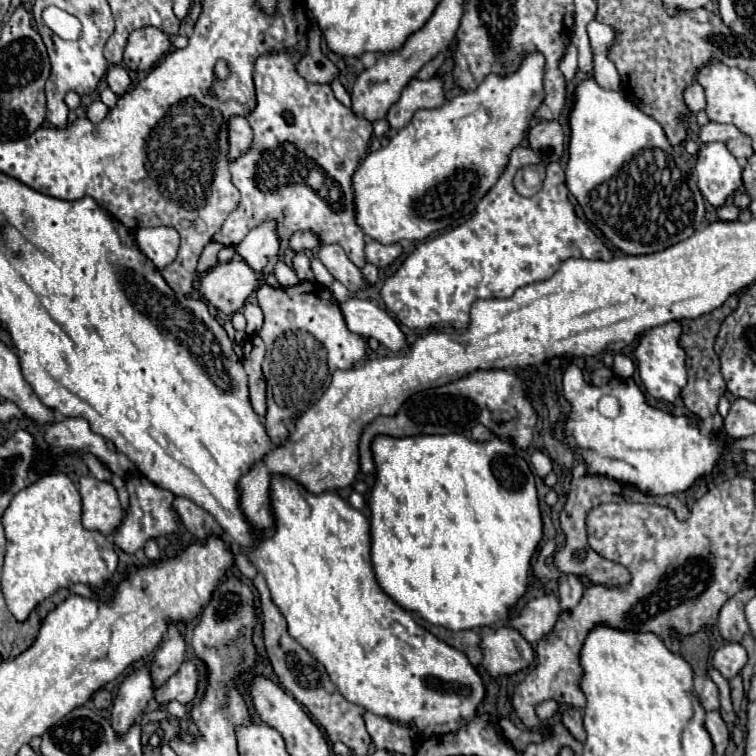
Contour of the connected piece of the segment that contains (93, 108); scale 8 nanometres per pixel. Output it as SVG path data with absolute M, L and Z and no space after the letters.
M93 101L89 107L87 107L87 117L91 119L91 123L99 123L107 117L109 113L109 107L103 103L103 101Z

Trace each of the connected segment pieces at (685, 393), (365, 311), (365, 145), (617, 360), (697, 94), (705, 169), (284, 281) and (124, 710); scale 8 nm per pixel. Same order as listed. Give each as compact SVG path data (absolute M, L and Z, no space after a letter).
M729 297L719 309L707 313L707 315L701 315L699 319L683 319L681 321L681 327L683 327L683 333L681 333L681 341L679 345L685 349L685 355L687 355L687 373L689 373L689 383L687 387L681 391L681 397L683 397L683 403L685 407L699 419L707 419L711 415L717 413L717 403L719 399L725 395L727 387L725 387L725 379L719 371L719 357L717 353L713 351L713 343L715 343L715 337L719 333L719 327L721 323L725 321L727 315L731 315L737 307L737 297Z
M349 297L343 303L339 303L339 309L349 331L365 339L373 337L391 351L401 351L407 347L405 335L401 333L399 325L387 315L385 309L377 307L369 299Z
M285 49L261 55L255 61L257 107L247 115L255 131L255 147L231 161L231 175L241 191L241 203L227 217L215 241L237 245L259 223L275 219L279 221L281 243L295 231L311 229L323 239L323 245L341 245L347 257L361 269L367 263L363 251L365 233L355 219L351 177L367 155L373 129L367 119L359 119L349 107L341 105L329 85L305 81L295 69L297 63L297 53Z
M618 353L614 356L612 364L613 372L620 377L631 377L636 369L634 360L630 359L622 353Z
M693 81L685 89L685 103L687 103L691 113L697 113L697 111L705 109L705 91L703 91L703 87L697 81Z
M707 143L697 155L699 189L713 207L725 205L727 197L741 187L741 165L725 143Z
M279 261L279 263L273 267L273 271L275 271L275 277L279 279L279 283L281 283L283 287L293 287L293 285L299 283L295 271L293 271L291 267L287 267L283 261Z
M151 663L133 669L125 677L111 711L111 725L115 731L127 731L133 725L133 719L141 715L147 703L153 699L153 689Z

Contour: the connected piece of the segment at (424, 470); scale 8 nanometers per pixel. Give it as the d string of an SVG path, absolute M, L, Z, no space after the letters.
M379 435L373 443L373 459L377 465L377 483L371 491L369 497L369 507L371 507L371 561L373 561L373 571L375 577L381 585L381 589L403 609L417 613L425 621L433 625L441 625L451 631L463 631L463 629L475 629L475 627L491 627L495 623L503 623L509 615L509 611L517 605L517 601L527 593L529 585L529 563L531 557L543 537L543 521L541 521L541 509L539 509L539 499L537 499L537 487L535 487L535 477L521 459L513 445L509 441L503 441L499 437L479 443L473 441L466 435L417 435L417 437L385 437Z

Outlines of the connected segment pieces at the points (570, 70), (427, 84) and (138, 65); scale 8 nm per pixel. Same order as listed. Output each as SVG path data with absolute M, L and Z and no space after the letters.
M567 45L565 53L559 61L559 69L567 81L571 81L575 77L575 73L577 73L577 49L573 45Z
M438 75L427 79L427 81L421 81L421 79L413 77L405 85L399 101L387 113L387 121L389 121L391 129L401 129L411 121L415 111L441 107L443 103L445 103L443 83Z
M141 27L129 35L123 61L133 71L147 71L171 47L169 35L157 27Z

